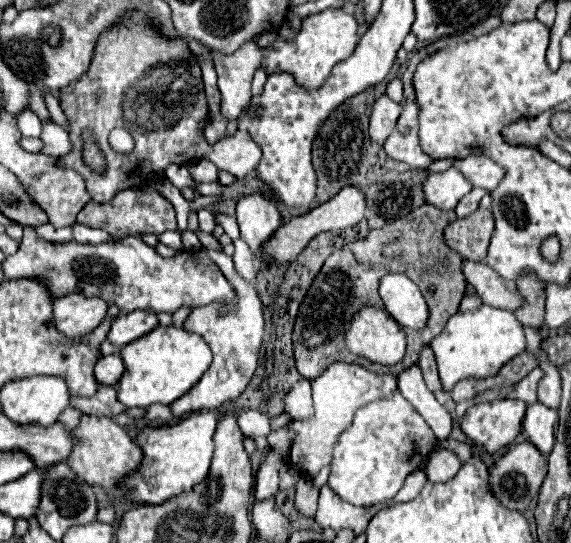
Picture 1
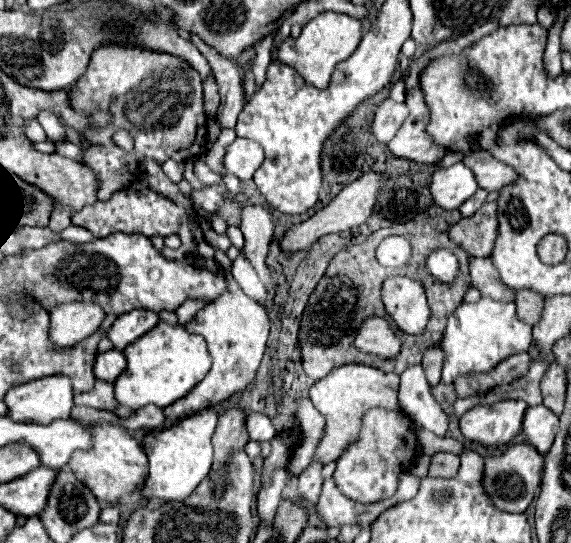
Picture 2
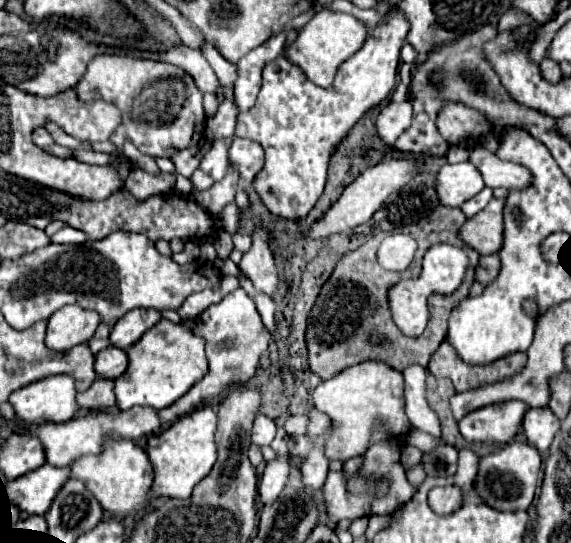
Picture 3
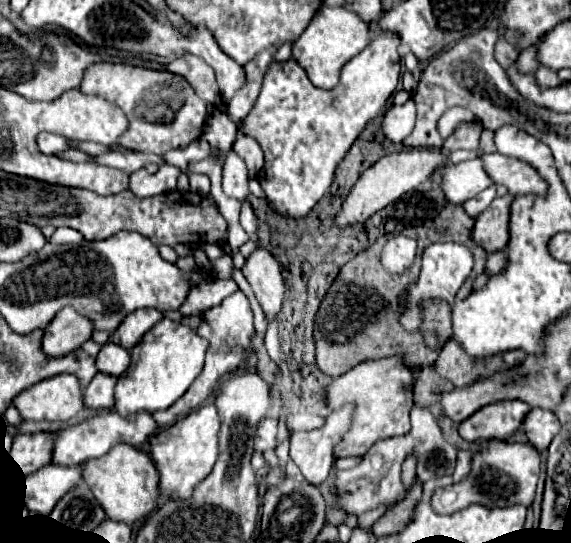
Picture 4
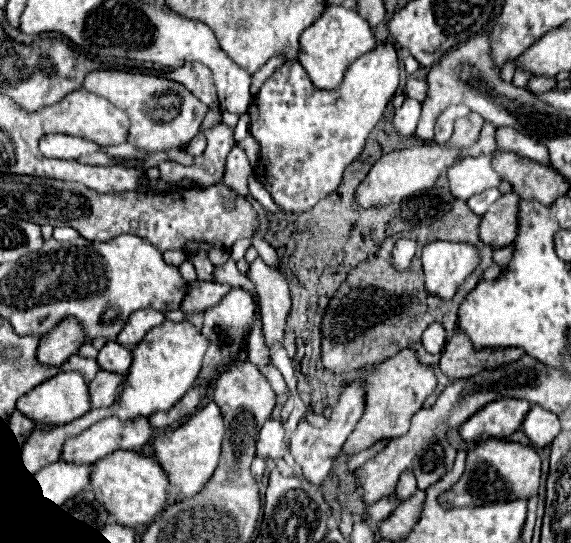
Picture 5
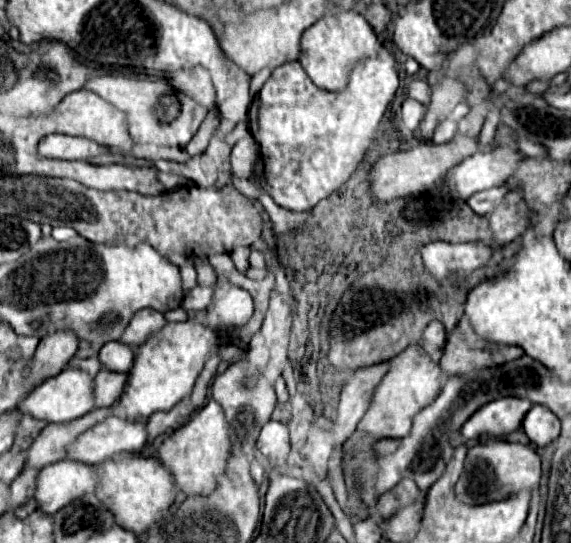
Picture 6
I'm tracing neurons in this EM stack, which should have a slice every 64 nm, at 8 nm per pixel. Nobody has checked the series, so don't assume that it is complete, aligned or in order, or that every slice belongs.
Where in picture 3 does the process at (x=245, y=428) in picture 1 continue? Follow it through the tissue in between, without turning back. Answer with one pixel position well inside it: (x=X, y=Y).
(x=264, y=430)

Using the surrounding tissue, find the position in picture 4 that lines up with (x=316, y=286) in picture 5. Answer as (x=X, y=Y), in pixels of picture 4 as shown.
(x=316, y=286)

